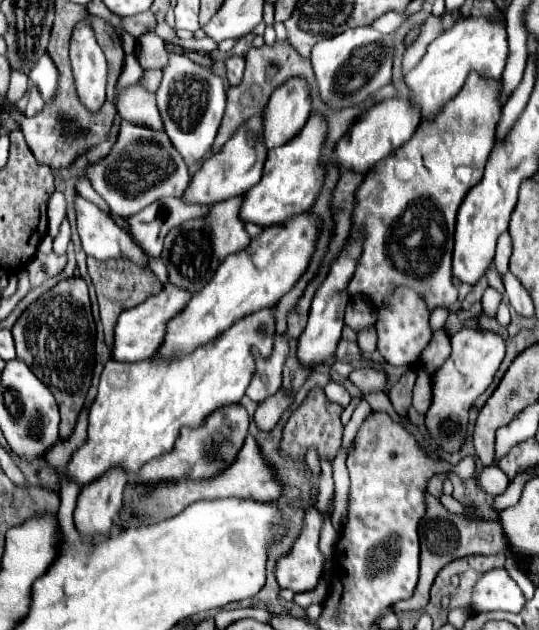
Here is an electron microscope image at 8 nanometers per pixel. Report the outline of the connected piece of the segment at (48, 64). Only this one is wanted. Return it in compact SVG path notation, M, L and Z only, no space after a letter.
M43 55L37 63L37 67L33 67L29 79L37 85L43 101L53 99L55 89L57 89L57 69L53 67L53 61L49 59L49 55Z

